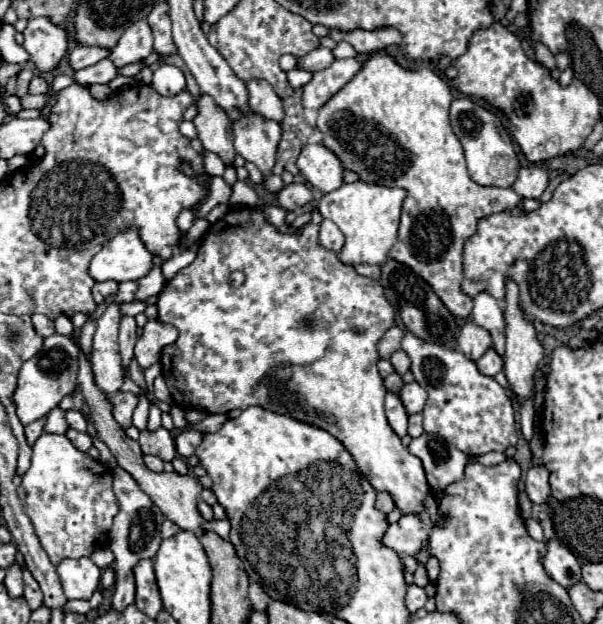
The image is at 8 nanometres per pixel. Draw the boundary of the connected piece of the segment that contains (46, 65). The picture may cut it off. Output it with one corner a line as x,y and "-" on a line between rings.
47,16
29,20
25,32
23,48
31,54
31,62
39,72
53,72
61,66
67,56
69,34
59,24
51,22

